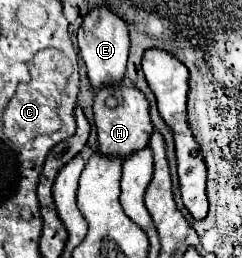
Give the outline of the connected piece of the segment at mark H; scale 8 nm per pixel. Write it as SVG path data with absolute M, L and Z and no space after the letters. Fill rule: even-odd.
M117 84L117 86L103 86L95 94L95 104L93 104L93 114L95 114L95 126L97 126L97 136L99 136L99 150L103 154L115 154L115 156L129 156L135 150L141 150L149 144L149 136L153 132L151 120L149 120L149 102L145 94L135 88L133 84ZM115 98L117 106L109 108L107 100Z

